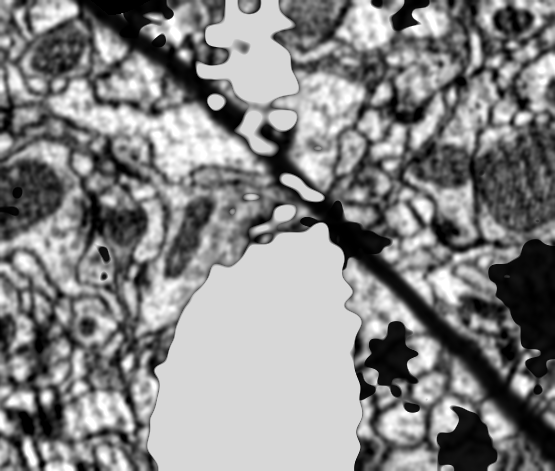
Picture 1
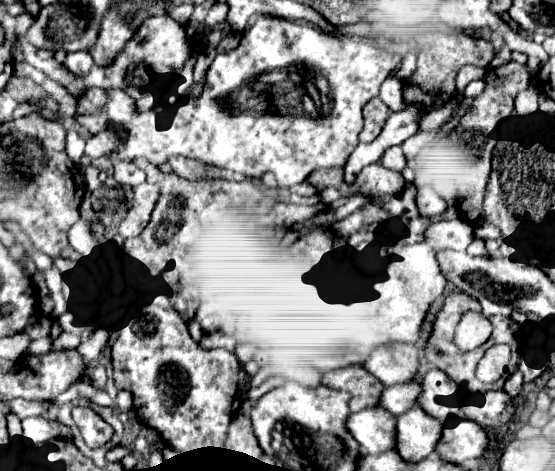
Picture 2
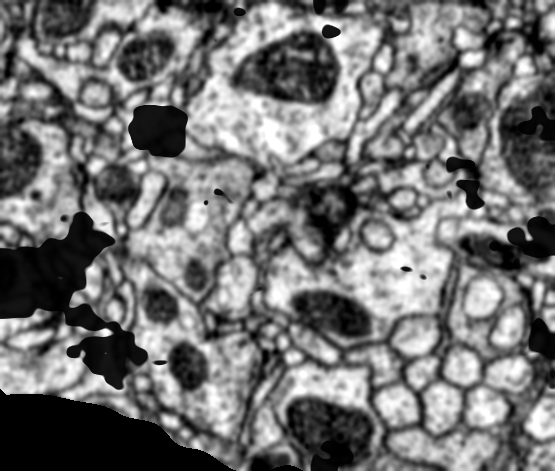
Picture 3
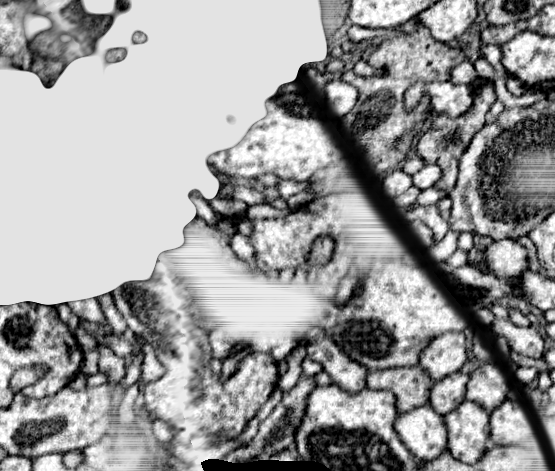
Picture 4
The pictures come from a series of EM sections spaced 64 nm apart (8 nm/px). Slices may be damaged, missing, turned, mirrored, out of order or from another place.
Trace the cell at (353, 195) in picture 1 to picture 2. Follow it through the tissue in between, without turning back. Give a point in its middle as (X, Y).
(393, 159)

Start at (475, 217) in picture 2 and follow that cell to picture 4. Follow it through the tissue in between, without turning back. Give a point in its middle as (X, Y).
(449, 137)

